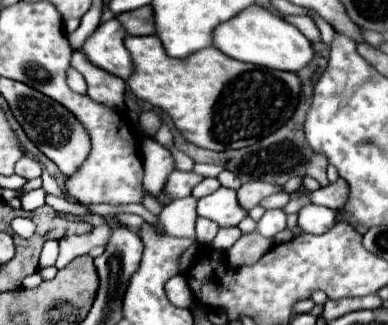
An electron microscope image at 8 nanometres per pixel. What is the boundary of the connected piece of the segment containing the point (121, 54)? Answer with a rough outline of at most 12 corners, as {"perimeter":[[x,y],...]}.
{"perimeter":[[103,22],[83,42],[93,66],[127,80],[133,72],[123,46],[127,32]]}

